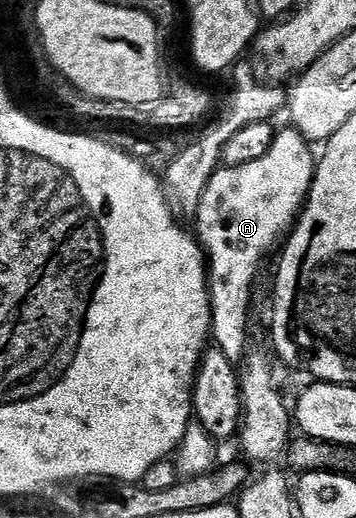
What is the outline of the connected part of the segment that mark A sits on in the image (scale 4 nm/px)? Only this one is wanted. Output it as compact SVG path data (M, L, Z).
M286 128L286 130L278 129L276 133L274 133L271 148L263 156L259 156L259 160L251 160L251 164L243 164L242 166L226 166L224 168L218 168L218 170L211 176L211 180L207 184L207 188L199 200L199 208L195 215L195 221L197 221L195 237L197 241L201 243L201 249L204 250L207 255L207 269L209 272L209 308L213 311L211 338L215 343L216 349L222 350L227 356L227 360L234 364L240 363L247 353L245 341L249 338L249 305L253 302L253 285L257 282L257 269L260 268L261 261L272 252L273 245L275 245L277 241L280 243L282 239L292 231L304 207L305 199L309 196L309 189L313 183L313 172L315 169L315 150L314 154L313 150L314 147L311 143L305 139L302 134L298 133L297 130L292 128Z

